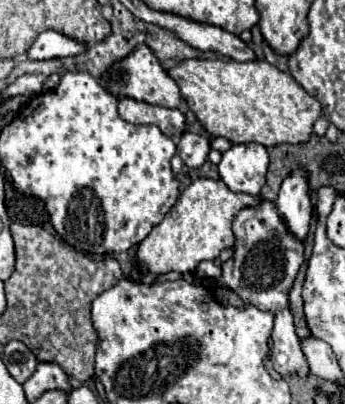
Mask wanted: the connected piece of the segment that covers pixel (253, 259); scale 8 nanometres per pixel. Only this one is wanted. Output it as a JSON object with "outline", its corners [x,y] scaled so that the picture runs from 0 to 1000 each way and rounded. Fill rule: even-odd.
{"outline":[[[771,495],[742,515],[707,515],[684,535],[672,569],[684,579],[684,629],[643,653],[643,688],[614,703],[678,718],[713,752],[730,752],[759,772],[817,767],[835,752],[841,708],[881,644],[881,604],[852,594],[835,574],[817,574],[823,554],[806,540],[800,510]]]}

